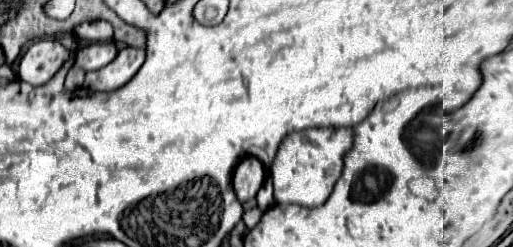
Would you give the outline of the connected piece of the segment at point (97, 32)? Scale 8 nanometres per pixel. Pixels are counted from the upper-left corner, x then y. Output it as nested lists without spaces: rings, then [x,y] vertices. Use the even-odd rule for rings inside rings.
[[[105,20],[97,22],[81,22],[75,26],[75,36],[87,42],[111,42],[113,40],[113,26]]]

